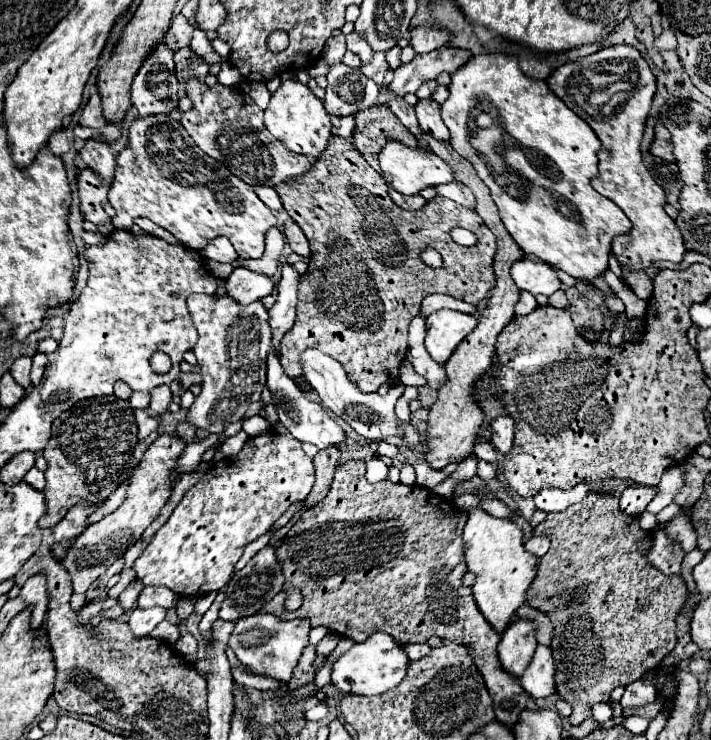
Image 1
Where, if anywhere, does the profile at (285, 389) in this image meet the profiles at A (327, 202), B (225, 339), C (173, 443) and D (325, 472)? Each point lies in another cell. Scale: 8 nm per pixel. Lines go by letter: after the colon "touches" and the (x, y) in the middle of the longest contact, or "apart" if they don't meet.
A: touches (281, 365)
B: touches (266, 366)
C: apart
D: touches (327, 447)

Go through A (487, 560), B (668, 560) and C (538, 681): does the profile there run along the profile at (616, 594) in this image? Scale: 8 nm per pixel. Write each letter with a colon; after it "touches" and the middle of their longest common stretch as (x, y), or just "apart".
A: touches (531, 581)
B: touches (653, 565)
C: touches (554, 667)

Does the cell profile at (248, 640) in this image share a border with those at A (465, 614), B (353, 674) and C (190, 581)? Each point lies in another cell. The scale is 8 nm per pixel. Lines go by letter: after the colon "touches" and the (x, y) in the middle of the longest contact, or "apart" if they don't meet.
A: touches (288, 618)
B: apart
C: apart

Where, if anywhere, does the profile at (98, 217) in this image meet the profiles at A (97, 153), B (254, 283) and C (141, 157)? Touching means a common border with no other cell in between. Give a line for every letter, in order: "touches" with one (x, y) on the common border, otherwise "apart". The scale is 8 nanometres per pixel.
A: touches (98, 174)
B: apart
C: touches (107, 192)

